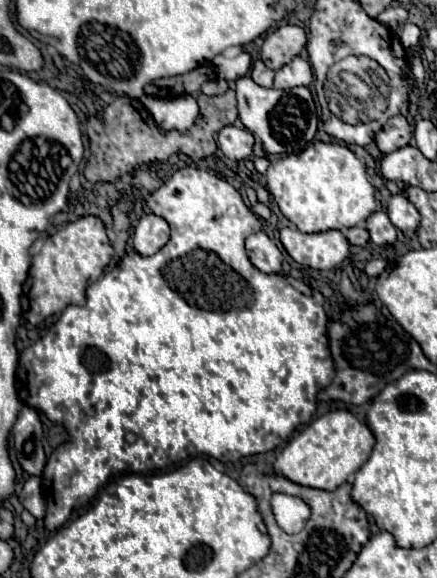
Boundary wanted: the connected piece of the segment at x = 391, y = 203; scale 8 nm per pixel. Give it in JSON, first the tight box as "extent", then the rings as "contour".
{"extent":[387,193,419,233],"contour":[[[395,193],[387,201],[387,215],[391,223],[403,233],[413,233],[419,225],[419,211],[401,193]]]}

